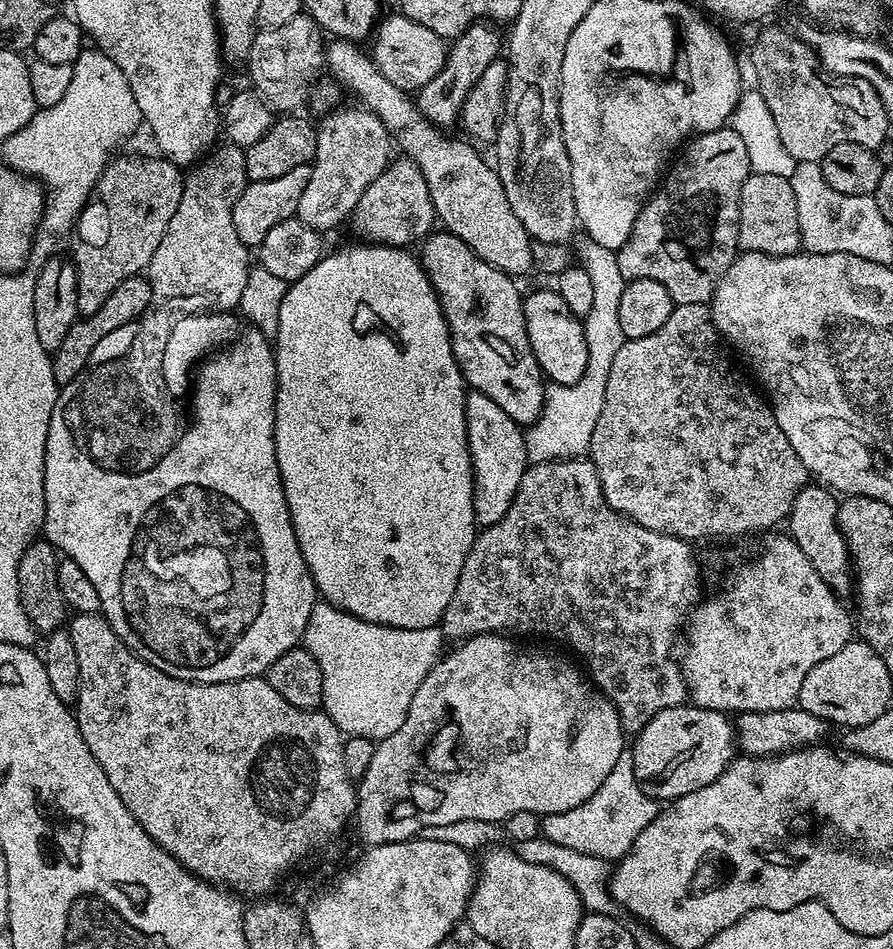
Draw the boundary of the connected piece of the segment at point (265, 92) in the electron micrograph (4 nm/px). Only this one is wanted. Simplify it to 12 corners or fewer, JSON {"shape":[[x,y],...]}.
{"shape":[[307,14],[260,28],[251,87],[277,113],[309,103],[325,33]]}

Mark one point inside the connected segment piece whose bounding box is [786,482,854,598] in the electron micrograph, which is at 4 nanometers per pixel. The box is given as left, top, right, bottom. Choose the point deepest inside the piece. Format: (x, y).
(811, 524)

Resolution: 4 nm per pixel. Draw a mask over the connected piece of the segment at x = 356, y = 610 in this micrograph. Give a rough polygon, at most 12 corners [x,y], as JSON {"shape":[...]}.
{"shape":[[411,251],[291,281],[274,442],[327,603],[435,628],[478,531]]}

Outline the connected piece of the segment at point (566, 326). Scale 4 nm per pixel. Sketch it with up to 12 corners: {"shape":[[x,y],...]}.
{"shape":[[551,287],[523,297],[526,334],[554,384],[586,374],[581,317]]}

